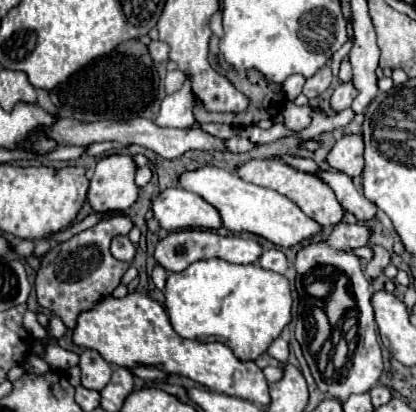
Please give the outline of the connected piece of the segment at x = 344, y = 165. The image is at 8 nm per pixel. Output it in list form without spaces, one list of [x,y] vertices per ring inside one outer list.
[[[349,134],[343,136],[341,140],[335,142],[331,152],[327,154],[327,164],[337,170],[347,174],[349,178],[361,176],[363,174],[363,136],[361,134]]]

